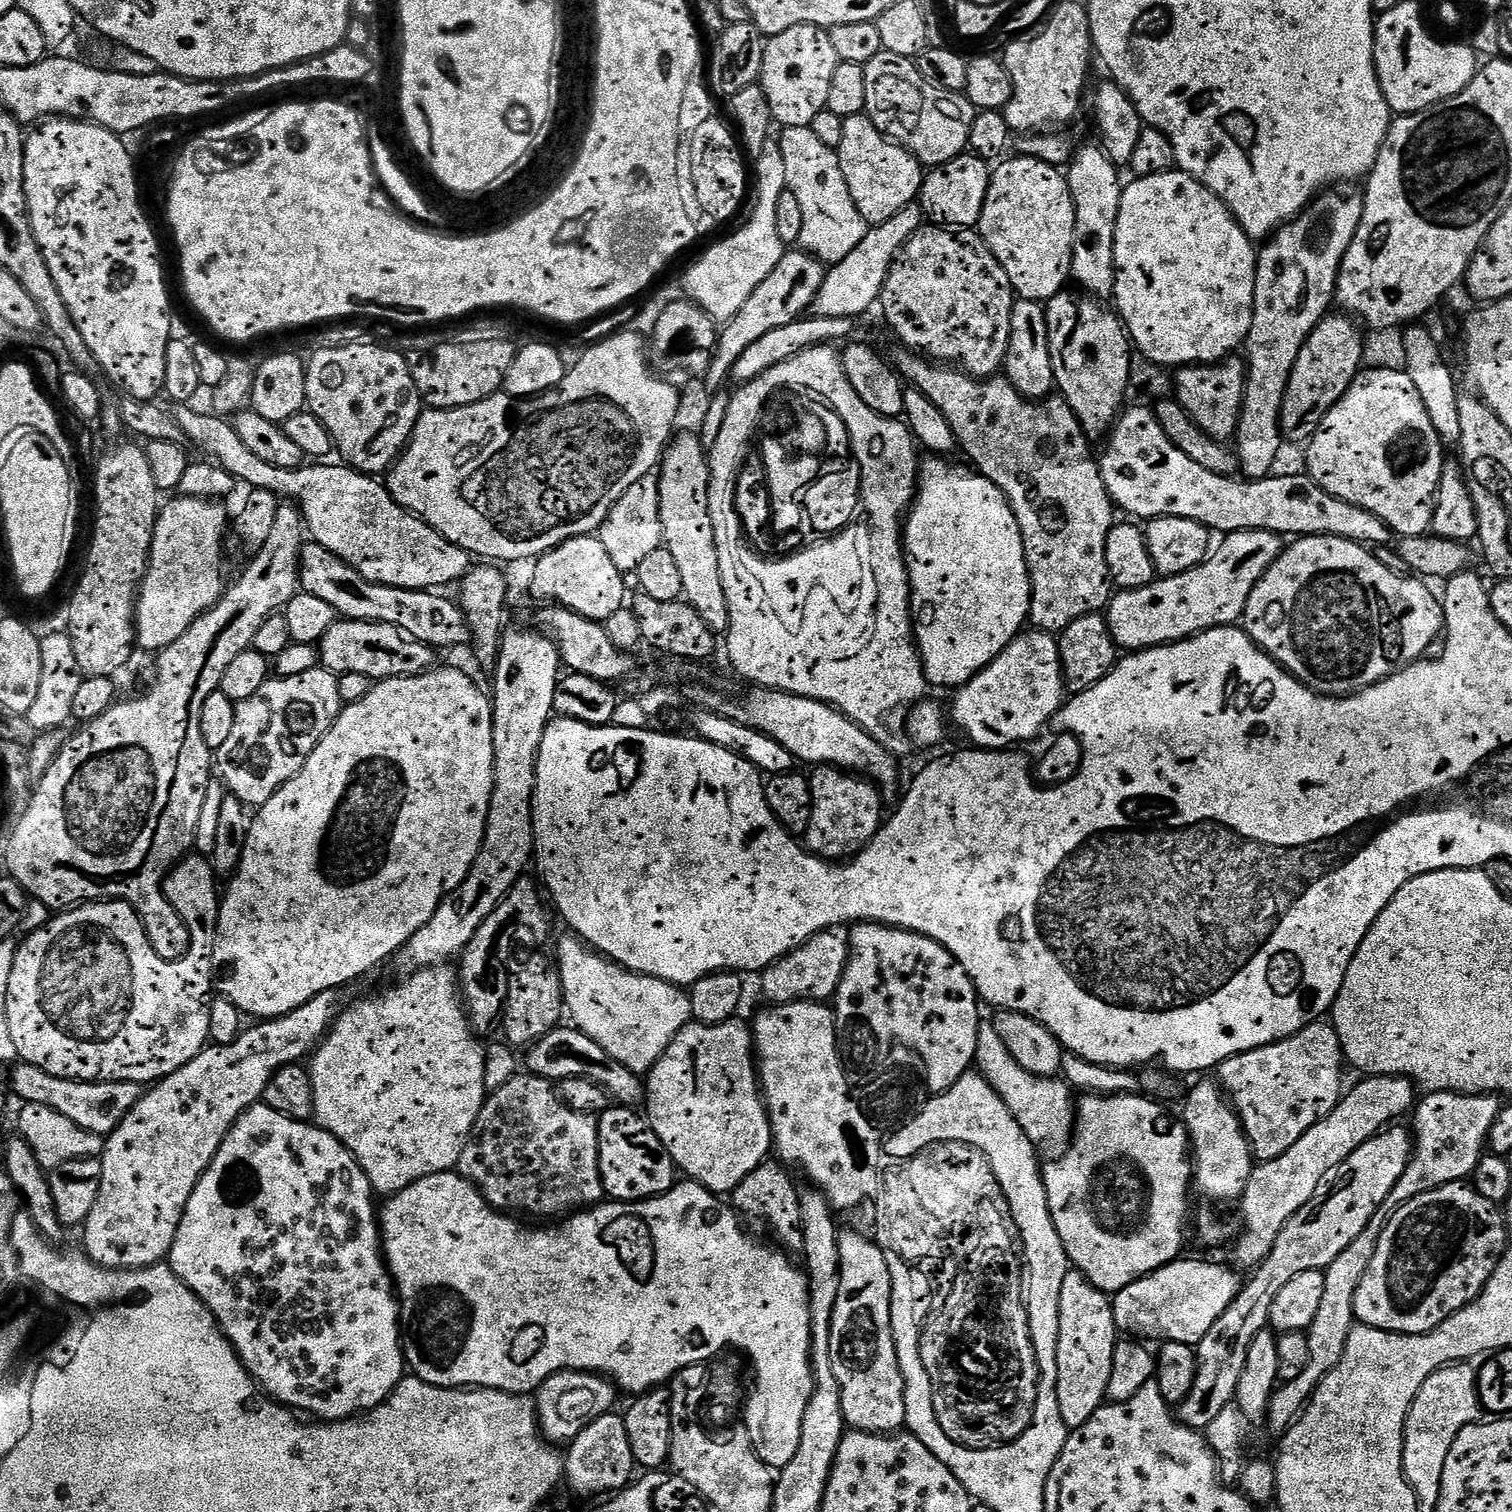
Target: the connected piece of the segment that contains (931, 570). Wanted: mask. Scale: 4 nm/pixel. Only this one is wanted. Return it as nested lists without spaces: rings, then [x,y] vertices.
[[[925,459],[923,461],[918,477],[918,491],[907,509],[906,519],[902,524],[902,552],[906,557],[908,583],[911,585],[916,650],[920,653],[921,664],[924,665],[924,677],[928,679],[929,685],[933,689],[949,688],[949,690],[955,690],[974,679],[990,662],[994,662],[994,658],[998,658],[998,654],[1002,654],[1002,650],[1006,650],[1008,643],[1015,636],[1020,635],[1022,629],[1029,623],[1028,611],[1032,601],[1032,583],[1028,577],[1022,530],[1014,518],[1014,510],[1010,510],[1008,500],[1002,494],[1002,490],[998,490],[998,486],[994,486],[994,482],[990,482],[971,467],[955,468],[954,465],[944,461],[947,459],[930,459],[934,460]]]

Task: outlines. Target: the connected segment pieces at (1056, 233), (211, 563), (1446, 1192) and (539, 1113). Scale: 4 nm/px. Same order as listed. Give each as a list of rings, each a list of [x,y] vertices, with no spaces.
[[[1017,155],[1015,159],[1005,159],[995,165],[986,190],[978,231],[986,246],[990,246],[994,258],[998,258],[1002,270],[1006,270],[1013,293],[1022,300],[1046,302],[1054,298],[1054,294],[1065,291],[1067,284],[1064,283],[1069,283],[1072,274],[1076,211],[1065,173],[1057,165],[1035,160],[1033,156]]]
[[[180,496],[163,505],[152,539],[152,552],[148,555],[148,573],[140,583],[136,598],[136,643],[142,649],[159,653],[190,630],[201,614],[213,608],[226,591],[224,580],[224,535],[230,532],[230,516],[224,513],[224,504],[210,500],[195,500],[193,496]]]
[[[1464,1182],[1443,1184],[1441,1188],[1435,1188],[1426,1194],[1418,1194],[1418,1198],[1403,1204],[1382,1230],[1382,1234],[1378,1238],[1378,1250],[1374,1250],[1374,1258],[1370,1258],[1370,1266],[1366,1270],[1366,1274],[1362,1274],[1362,1282],[1358,1282],[1358,1290],[1354,1294],[1354,1314],[1356,1315],[1356,1320],[1371,1328],[1377,1328],[1383,1332],[1396,1332],[1400,1336],[1426,1336],[1430,1332],[1435,1332],[1439,1324],[1446,1322],[1451,1316],[1461,1312],[1473,1300],[1479,1298],[1484,1287],[1490,1282],[1498,1262],[1504,1257],[1506,1249],[1509,1248],[1508,1228],[1504,1225],[1504,1216],[1500,1212],[1503,1211],[1501,1211],[1498,1205],[1486,1198],[1482,1198],[1482,1194],[1478,1194],[1475,1187],[1469,1186]]]
[[[509,1086],[499,1088],[496,1092],[491,1093],[485,1099],[482,1110],[472,1127],[472,1133],[469,1134],[464,1149],[460,1155],[458,1171],[461,1176],[475,1184],[480,1192],[484,1195],[485,1200],[493,1208],[505,1214],[520,1214],[516,1212],[529,1212],[532,1216],[560,1216],[575,1213],[577,1210],[587,1210],[603,1201],[606,1193],[602,1186],[600,1177],[600,1126],[595,1119],[589,1118],[579,1112],[573,1111],[567,1104],[562,1101],[558,1095],[557,1089],[552,1086],[540,1086],[544,1088],[516,1088]]]

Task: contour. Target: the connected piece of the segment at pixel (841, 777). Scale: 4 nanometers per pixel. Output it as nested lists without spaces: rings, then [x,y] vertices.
[[[820,766],[811,773],[814,810],[806,833],[806,848],[813,856],[829,862],[844,862],[861,852],[880,829],[881,789],[855,774],[845,774],[841,769]]]

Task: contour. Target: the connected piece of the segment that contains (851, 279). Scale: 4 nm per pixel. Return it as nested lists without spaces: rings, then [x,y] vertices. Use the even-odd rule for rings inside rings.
[[[913,202],[898,210],[894,218],[886,218],[886,222],[871,225],[866,238],[862,238],[862,242],[858,242],[858,246],[854,246],[854,250],[850,250],[850,254],[842,258],[842,262],[831,265],[825,271],[822,290],[818,290],[818,298],[814,298],[811,315],[856,320],[866,315],[871,308],[875,309],[897,254],[925,224],[924,212],[919,203]]]

